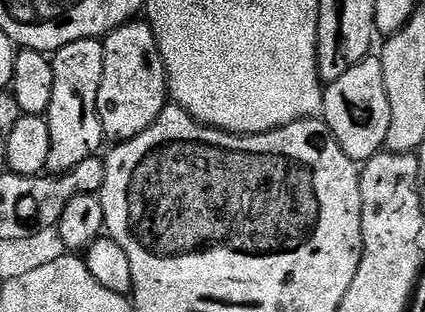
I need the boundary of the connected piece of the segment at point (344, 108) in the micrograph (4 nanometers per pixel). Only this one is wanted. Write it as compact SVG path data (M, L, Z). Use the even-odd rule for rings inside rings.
M379 57L363 58L350 72L327 83L324 91L322 121L330 128L334 140L357 164L368 162L384 150L386 132L390 128L390 100L386 97L386 80L382 80Z

